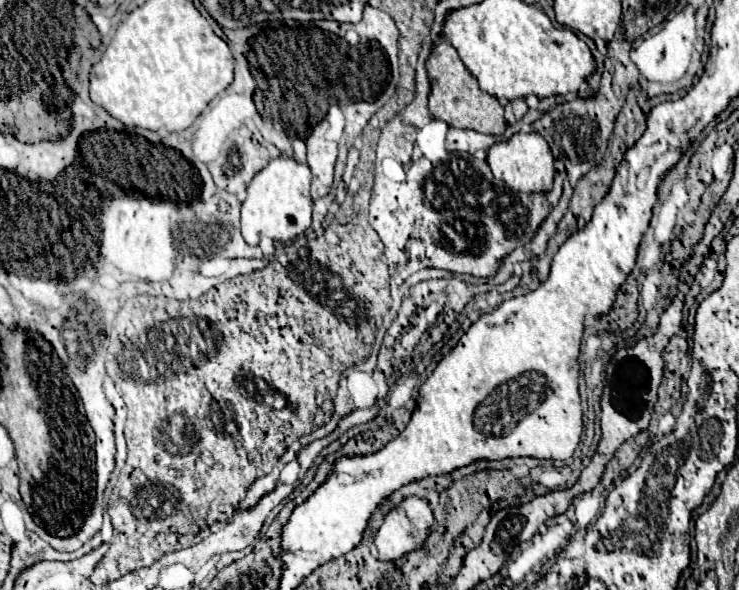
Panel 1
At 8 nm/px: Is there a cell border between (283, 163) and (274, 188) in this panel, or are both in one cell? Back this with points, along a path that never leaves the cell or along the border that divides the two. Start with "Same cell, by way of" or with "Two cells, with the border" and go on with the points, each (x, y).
Same cell, by way of (281, 176)

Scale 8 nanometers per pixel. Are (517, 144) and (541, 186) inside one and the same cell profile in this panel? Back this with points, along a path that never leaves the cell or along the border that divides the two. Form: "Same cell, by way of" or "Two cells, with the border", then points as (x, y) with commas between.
Same cell, by way of (524, 166)

